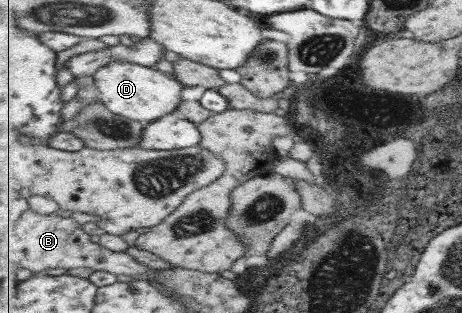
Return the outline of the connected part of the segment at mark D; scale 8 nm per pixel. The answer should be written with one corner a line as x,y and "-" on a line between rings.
112,61
93,74
94,86
98,89
100,100
116,114
137,120
145,126
166,115
176,112
184,101
186,86
174,74
138,64
137,62

